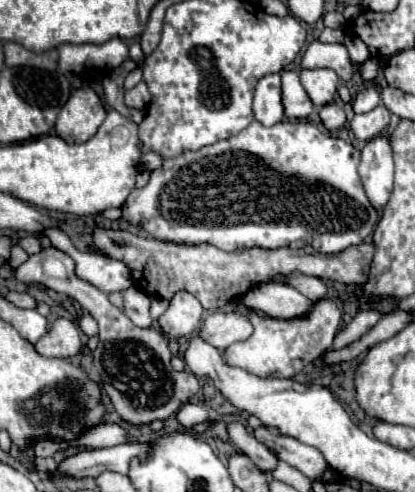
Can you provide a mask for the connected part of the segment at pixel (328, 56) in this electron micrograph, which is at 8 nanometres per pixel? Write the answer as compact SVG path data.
M313 40L305 50L301 68L331 68L345 82L349 82L357 72L345 44L325 44L319 40Z

